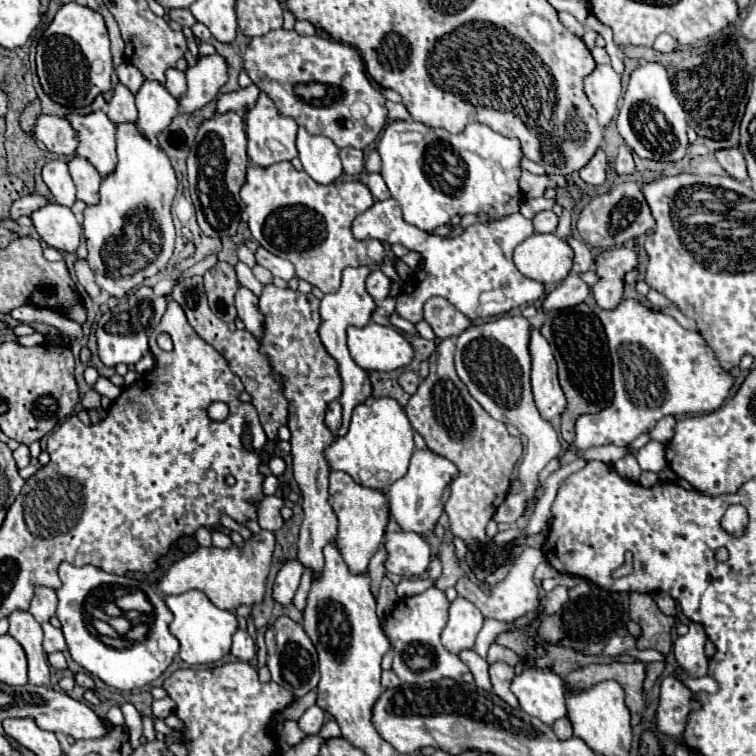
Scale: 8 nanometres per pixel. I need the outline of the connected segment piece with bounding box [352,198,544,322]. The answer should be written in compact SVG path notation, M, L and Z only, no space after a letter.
M388 198L382 202L376 200L372 208L356 216L356 220L352 222L352 234L356 240L376 238L388 244L398 242L422 256L422 268L410 276L396 300L396 312L410 322L422 320L422 306L432 296L446 298L470 320L492 318L526 302L532 304L544 296L544 284L520 274L512 262L512 246L524 242L534 234L532 222L522 214L512 214L504 220L488 224L474 224L454 238L444 238L406 224L402 220L398 202L394 198Z

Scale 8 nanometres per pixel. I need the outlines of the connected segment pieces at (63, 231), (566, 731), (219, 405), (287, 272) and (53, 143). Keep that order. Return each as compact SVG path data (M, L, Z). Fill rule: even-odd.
M48 202L30 214L40 238L62 252L76 252L80 244L82 226L70 208Z
M560 718L560 720L556 720L554 722L554 732L556 732L556 736L558 738L568 738L568 736L572 736L572 724L570 724L570 720L568 718Z
M214 402L207 408L207 412L212 420L223 421L229 414L229 408L224 402Z
M258 246L254 256L256 256L256 262L260 266L264 266L264 268L268 268L272 272L272 276L280 276L282 280L294 278L294 266L292 266L292 262L288 262L288 260L284 260L284 258L272 254L272 252L268 252L262 246Z
M38 114L32 126L32 132L34 132L34 138L40 140L48 148L48 152L56 156L70 156L76 150L78 142L74 138L74 130L60 116Z

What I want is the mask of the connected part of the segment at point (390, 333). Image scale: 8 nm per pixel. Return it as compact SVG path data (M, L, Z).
M370 322L364 328L348 328L348 348L358 366L364 370L392 372L414 360L412 344L390 326Z

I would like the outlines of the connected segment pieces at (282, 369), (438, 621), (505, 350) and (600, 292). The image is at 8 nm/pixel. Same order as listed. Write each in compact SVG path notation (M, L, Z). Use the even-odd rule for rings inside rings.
M268 284L262 288L258 310L264 316L264 332L258 338L260 352L268 356L272 370L282 378L282 394L288 400L288 428L294 460L294 478L302 490L304 522L298 540L298 560L314 570L314 576L322 570L322 548L336 536L336 514L328 502L328 474L330 466L324 458L324 450L334 442L334 434L324 426L324 410L330 400L336 400L342 392L340 374L334 358L328 356L318 338L320 300L314 294L302 294L290 288L276 288Z
M432 586L422 594L400 598L396 602L396 608L382 620L382 628L394 648L392 670L402 682L438 682L440 678L462 678L462 674L468 672L468 666L464 666L456 654L444 650L440 642L440 632L448 620L448 604L450 602L446 594Z
M504 314L496 320L490 320L480 326L470 326L456 338L456 372L460 380L468 386L470 394L480 402L480 406L496 420L514 424L528 438L528 452L520 464L520 482L522 492L518 496L506 496L506 500L498 506L494 520L496 522L516 522L516 518L524 512L526 502L534 496L538 488L538 472L552 460L558 458L562 446L558 442L558 434L554 432L550 422L540 418L540 412L534 404L530 390L530 322L524 316Z
M630 248L604 250L596 258L598 282L592 286L596 304L604 310L616 308L624 292L624 274L638 266L636 252Z

